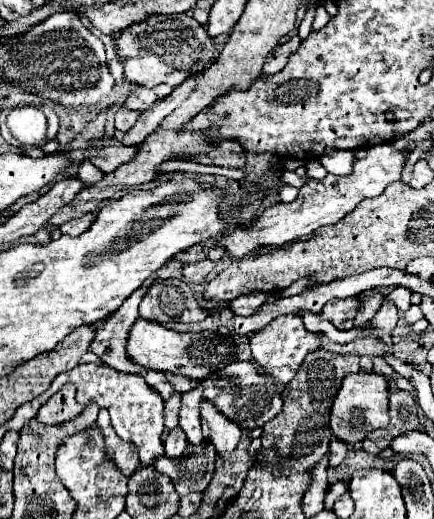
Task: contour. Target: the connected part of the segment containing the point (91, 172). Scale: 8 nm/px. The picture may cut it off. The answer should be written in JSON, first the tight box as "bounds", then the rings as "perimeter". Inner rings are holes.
{"bounds":[77,160,105,186],"perimeter":[[[83,160],[83,162],[79,164],[77,176],[85,182],[85,186],[91,186],[91,184],[95,184],[95,182],[101,182],[101,178],[103,178],[105,174],[103,174],[97,166],[93,166],[89,160]]]}

